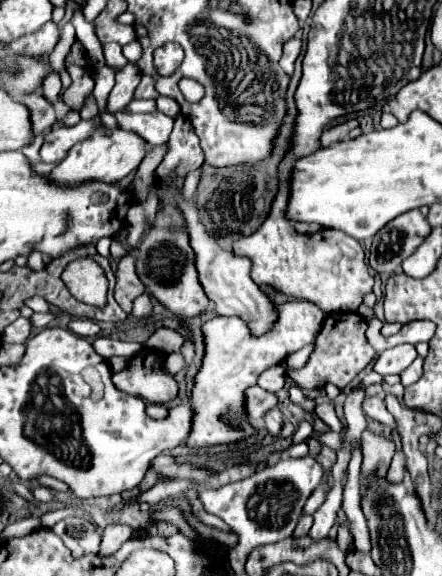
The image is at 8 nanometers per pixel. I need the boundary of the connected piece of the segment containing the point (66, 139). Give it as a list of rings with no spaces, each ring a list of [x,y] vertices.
[[[99,115],[93,120],[81,120],[75,126],[55,126],[43,140],[43,146],[39,150],[41,162],[55,162],[63,160],[69,152],[69,148],[85,138],[101,123]]]

